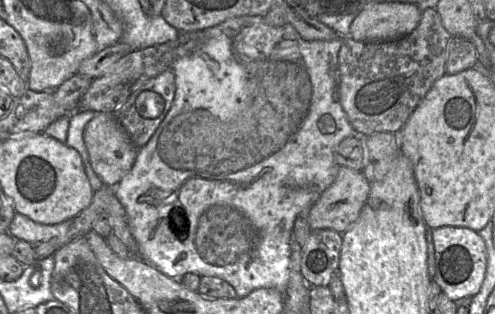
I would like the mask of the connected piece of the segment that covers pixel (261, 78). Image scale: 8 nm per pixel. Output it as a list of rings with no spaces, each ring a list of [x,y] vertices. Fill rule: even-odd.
[[[263,16],[234,17],[188,33],[199,34],[200,47],[173,64],[176,90],[170,110],[147,144],[139,148],[132,169],[115,187],[115,195],[129,217],[138,257],[167,277],[179,280],[186,273],[218,277],[235,289],[236,298],[244,298],[259,288],[273,288],[283,294],[289,279],[290,239],[295,219],[302,211],[310,209],[335,180],[340,167],[334,157],[335,147],[343,139],[357,135],[340,99],[338,58],[343,36],[331,40],[305,40],[291,24],[270,26]]]

